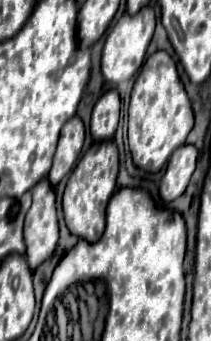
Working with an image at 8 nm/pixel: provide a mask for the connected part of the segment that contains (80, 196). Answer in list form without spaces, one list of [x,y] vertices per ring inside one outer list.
[[[98,141],[94,143],[84,157],[80,159],[80,163],[76,165],[76,169],[72,171],[68,183],[66,183],[66,191],[64,191],[64,219],[66,219],[66,227],[70,229],[72,235],[88,241],[88,243],[96,243],[102,233],[104,233],[104,213],[106,213],[106,205],[112,197],[112,193],[116,191],[116,177],[118,177],[118,149],[114,141]]]

